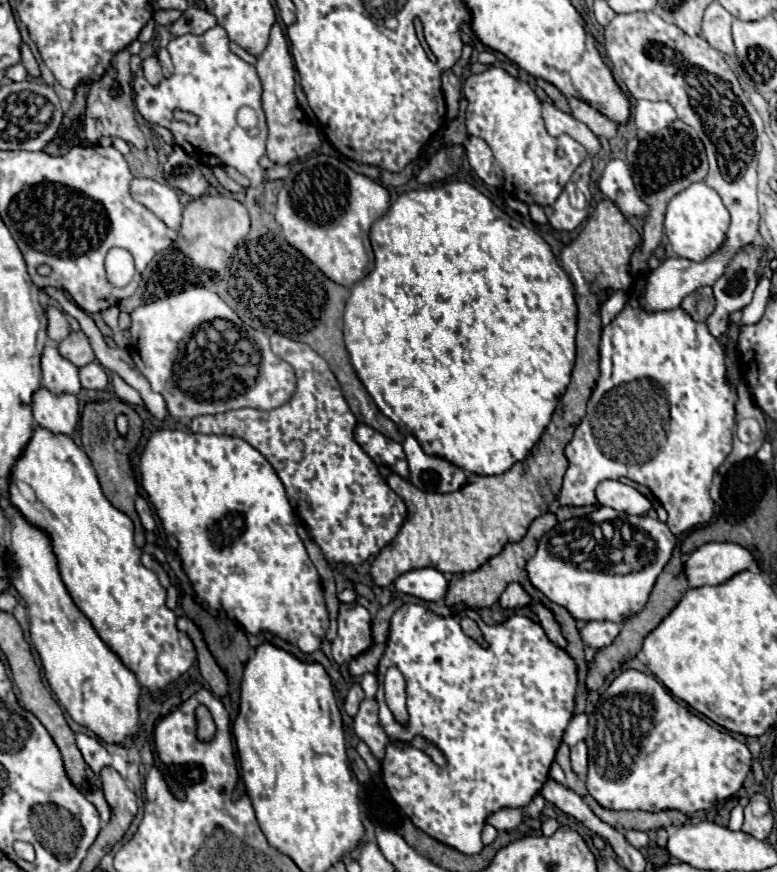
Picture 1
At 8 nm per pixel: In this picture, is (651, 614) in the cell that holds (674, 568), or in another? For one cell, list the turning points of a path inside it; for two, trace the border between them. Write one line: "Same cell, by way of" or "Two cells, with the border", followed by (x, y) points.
Same cell, by way of (659, 591)

